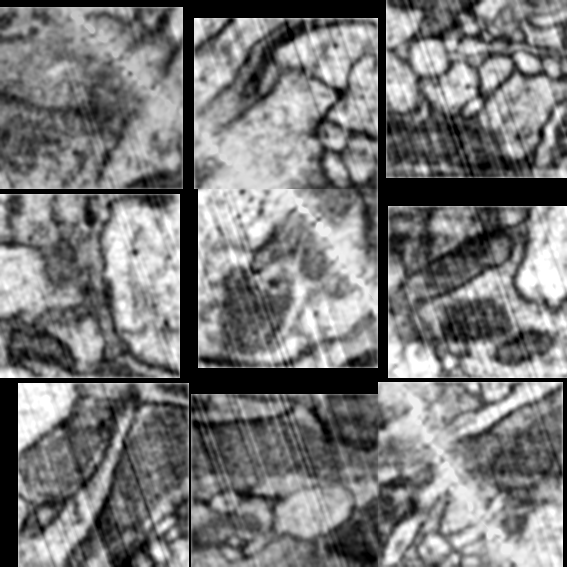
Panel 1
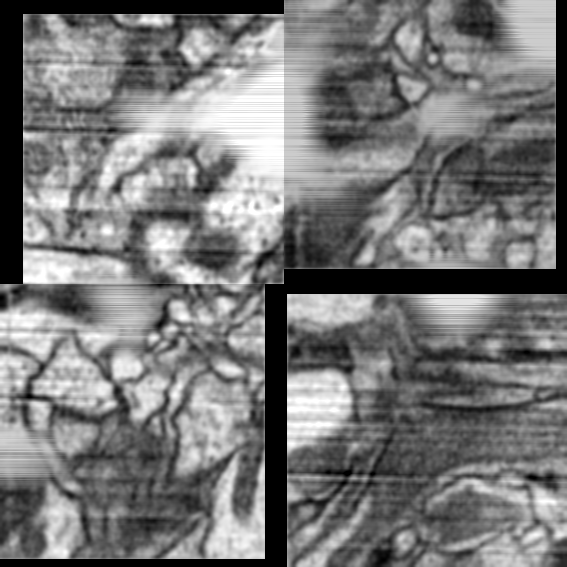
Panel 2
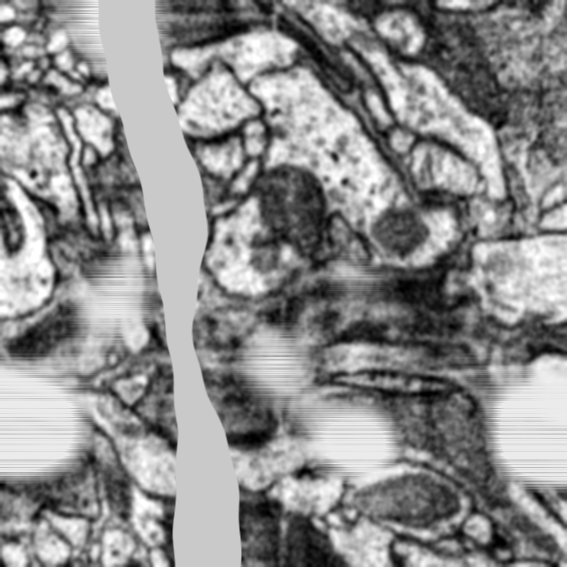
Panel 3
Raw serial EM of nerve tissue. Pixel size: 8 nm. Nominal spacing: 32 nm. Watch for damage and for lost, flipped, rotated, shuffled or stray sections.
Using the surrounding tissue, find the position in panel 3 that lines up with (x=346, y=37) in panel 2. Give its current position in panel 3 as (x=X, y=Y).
(x=225, y=332)

